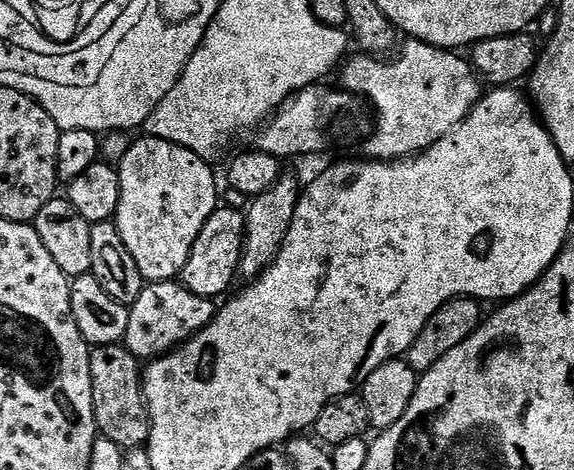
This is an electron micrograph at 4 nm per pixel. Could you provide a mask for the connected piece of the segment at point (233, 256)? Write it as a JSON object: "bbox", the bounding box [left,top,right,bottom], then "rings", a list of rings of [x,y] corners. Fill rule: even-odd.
{"bbox":[180,207,246,299],"rings":[[[219,207],[204,223],[192,251],[188,255],[188,263],[184,263],[180,280],[192,291],[192,295],[218,299],[221,293],[231,292],[230,284],[238,273],[238,264],[242,258],[242,244],[246,234],[246,218],[234,209]]]}

